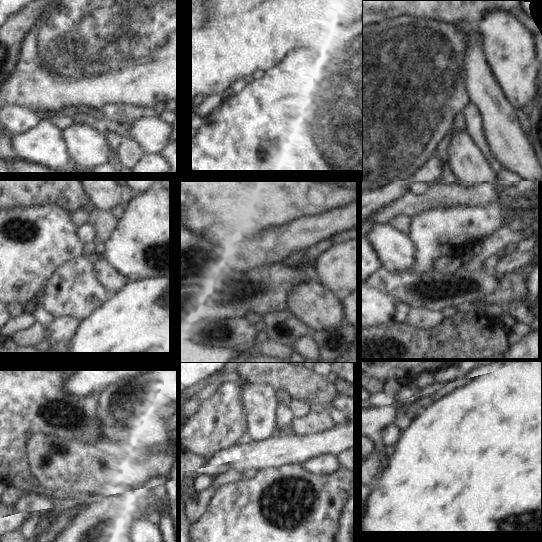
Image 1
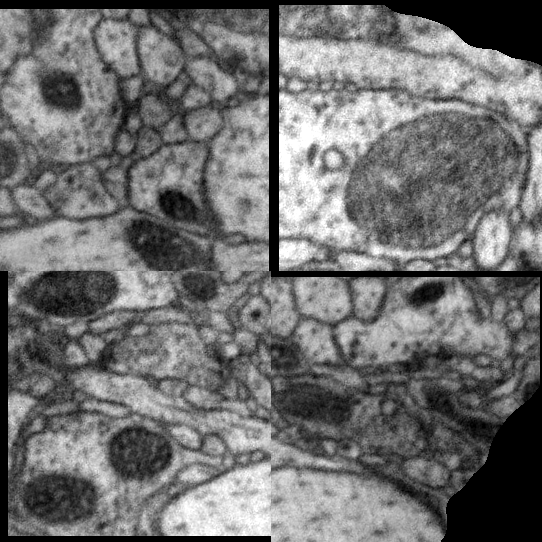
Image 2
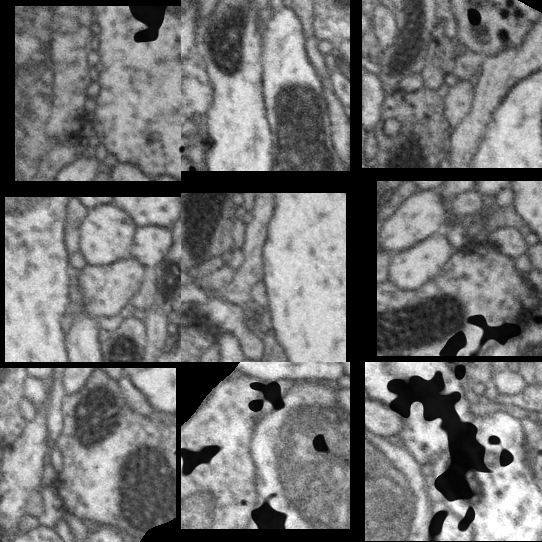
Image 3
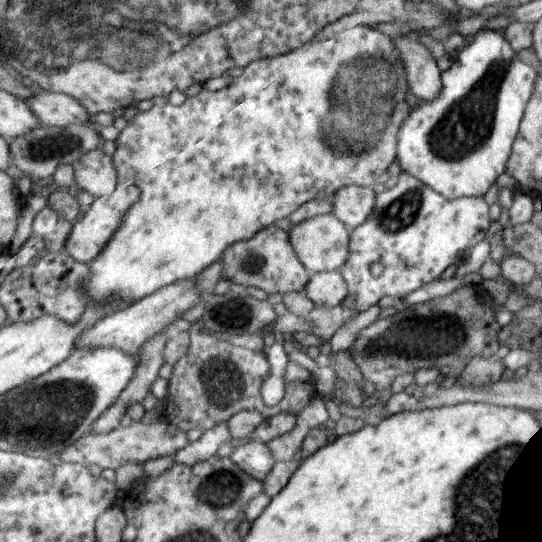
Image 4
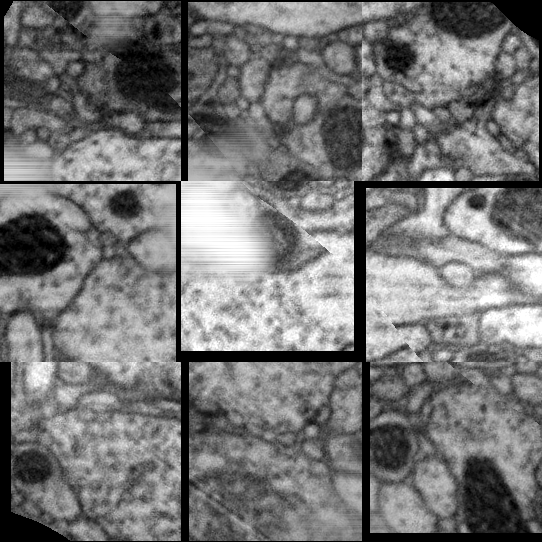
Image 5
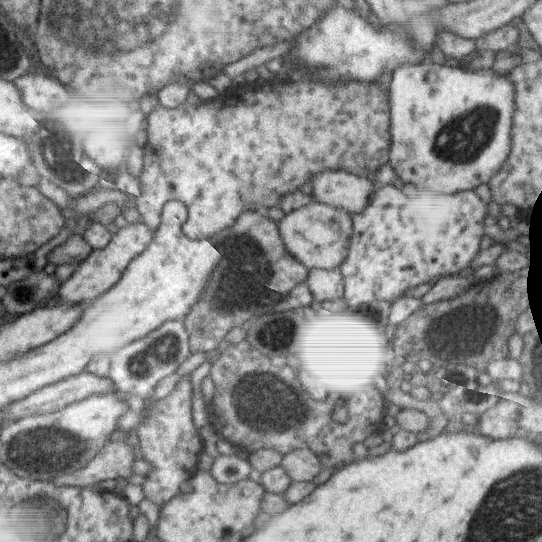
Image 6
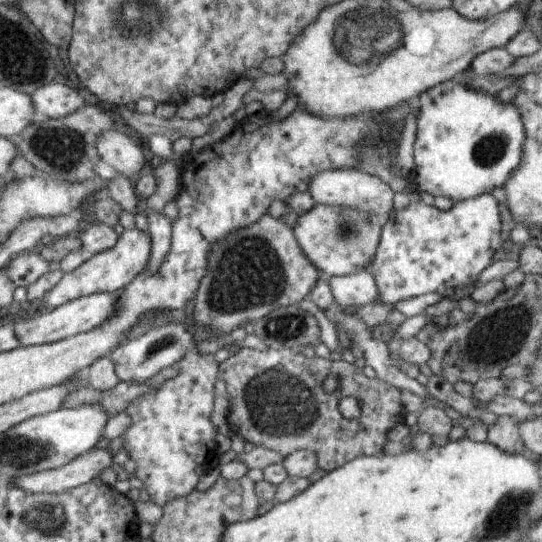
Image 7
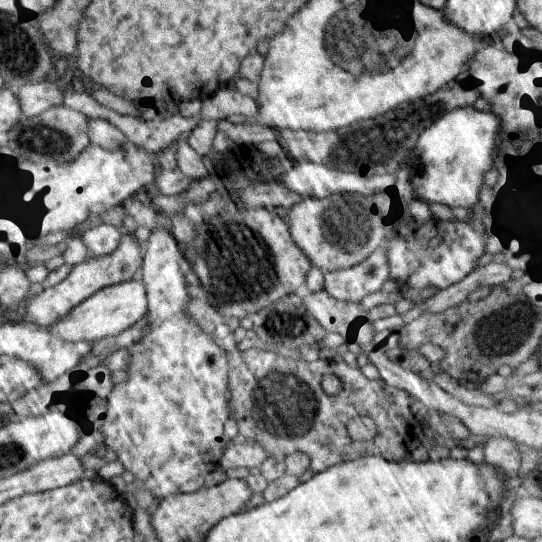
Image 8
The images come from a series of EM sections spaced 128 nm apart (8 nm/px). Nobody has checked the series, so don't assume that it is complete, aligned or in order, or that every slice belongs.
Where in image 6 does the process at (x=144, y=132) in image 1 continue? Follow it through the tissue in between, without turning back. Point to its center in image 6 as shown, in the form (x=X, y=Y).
(x=41, y=93)

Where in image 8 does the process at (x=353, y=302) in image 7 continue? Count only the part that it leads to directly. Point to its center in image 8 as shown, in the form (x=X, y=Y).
(x=350, y=285)

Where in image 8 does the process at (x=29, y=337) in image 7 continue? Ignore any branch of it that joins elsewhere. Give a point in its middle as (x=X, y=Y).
(x=108, y=312)

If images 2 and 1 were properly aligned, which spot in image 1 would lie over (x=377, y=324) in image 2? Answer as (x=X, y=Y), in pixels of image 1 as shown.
(x=405, y=253)

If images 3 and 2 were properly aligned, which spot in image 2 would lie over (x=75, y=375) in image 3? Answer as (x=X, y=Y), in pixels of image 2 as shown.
(x=175, y=431)

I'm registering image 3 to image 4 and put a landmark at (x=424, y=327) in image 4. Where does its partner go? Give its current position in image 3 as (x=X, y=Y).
(x=399, y=148)

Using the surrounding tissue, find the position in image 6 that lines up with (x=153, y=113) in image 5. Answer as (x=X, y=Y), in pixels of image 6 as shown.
(x=436, y=308)

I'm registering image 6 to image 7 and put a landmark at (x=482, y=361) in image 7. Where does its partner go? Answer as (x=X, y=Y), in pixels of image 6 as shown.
(x=455, y=353)

